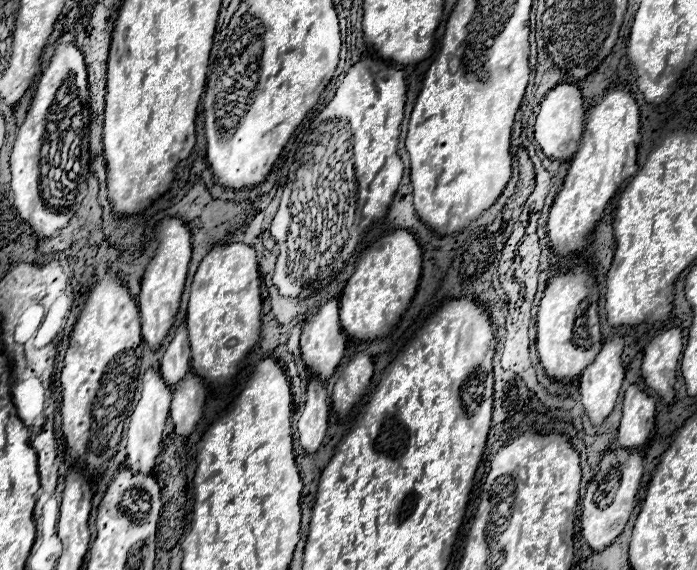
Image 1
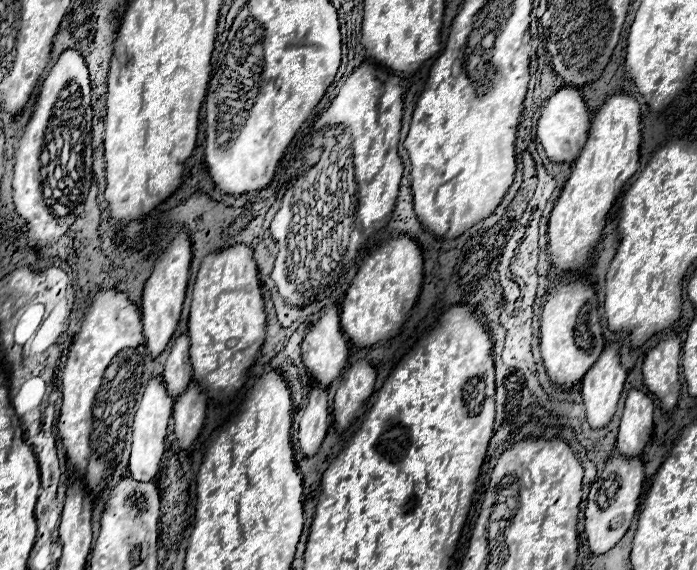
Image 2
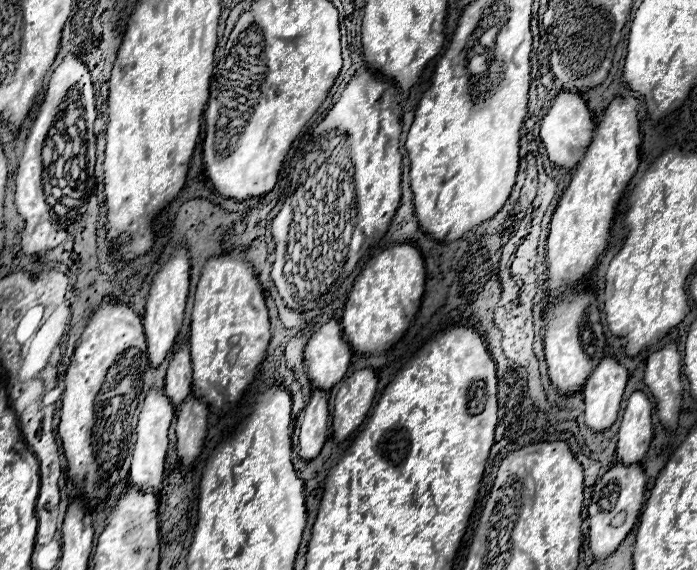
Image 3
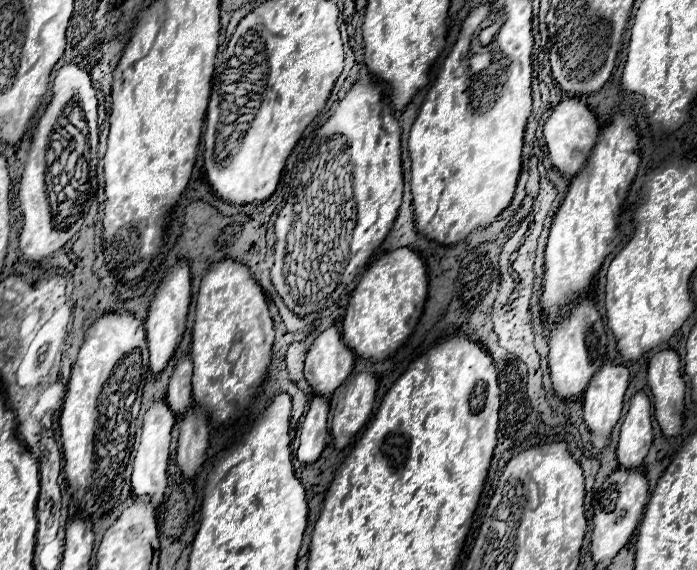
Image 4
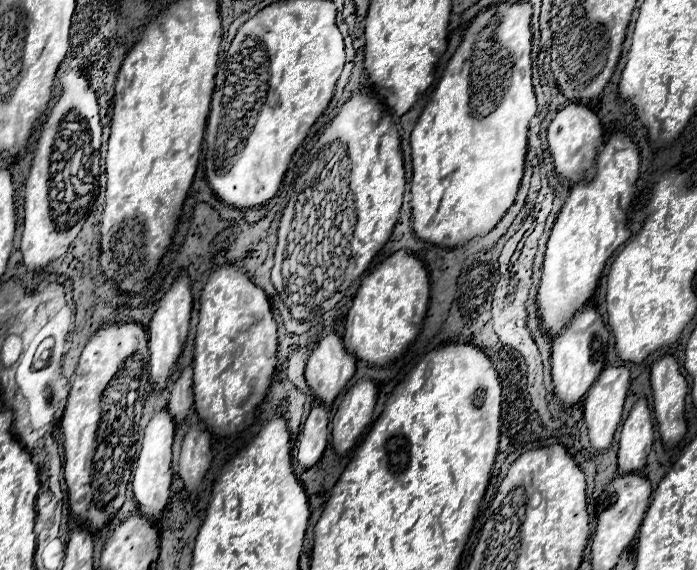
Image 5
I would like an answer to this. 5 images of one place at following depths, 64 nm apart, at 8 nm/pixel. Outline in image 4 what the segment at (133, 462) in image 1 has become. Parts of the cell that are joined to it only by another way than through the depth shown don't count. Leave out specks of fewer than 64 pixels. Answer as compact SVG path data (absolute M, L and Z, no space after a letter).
M166 400L152 402L150 408L144 414L142 422L142 436L140 446L134 456L134 470L132 470L132 492L138 496L150 496L154 506L158 508L164 502L164 490L166 490L166 468L168 468L168 452L170 452L170 432L176 422L176 414L170 410Z

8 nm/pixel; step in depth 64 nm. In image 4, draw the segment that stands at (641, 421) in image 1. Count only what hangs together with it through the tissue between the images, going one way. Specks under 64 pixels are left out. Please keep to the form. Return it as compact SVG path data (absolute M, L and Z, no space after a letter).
M638 392L630 400L630 408L624 416L618 442L620 466L640 466L652 444L652 410L644 392Z

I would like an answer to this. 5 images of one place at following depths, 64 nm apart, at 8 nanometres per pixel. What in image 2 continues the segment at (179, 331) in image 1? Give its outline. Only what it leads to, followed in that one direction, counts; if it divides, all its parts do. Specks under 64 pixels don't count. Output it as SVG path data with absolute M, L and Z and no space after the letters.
M182 334L174 340L174 346L170 348L170 354L166 358L164 364L164 372L162 372L162 380L166 382L168 394L176 398L176 394L180 394L182 390L186 390L186 386L192 380L192 364L190 364L190 356L188 356L188 348L190 348L190 340L188 334Z

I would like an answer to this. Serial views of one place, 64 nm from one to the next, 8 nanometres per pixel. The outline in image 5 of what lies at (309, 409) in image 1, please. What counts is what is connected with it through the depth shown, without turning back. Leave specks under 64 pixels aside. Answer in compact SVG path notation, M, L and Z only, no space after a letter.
M314 404L302 428L296 460L306 468L314 466L320 460L322 452L326 450L326 444L328 444L328 410L324 404Z

